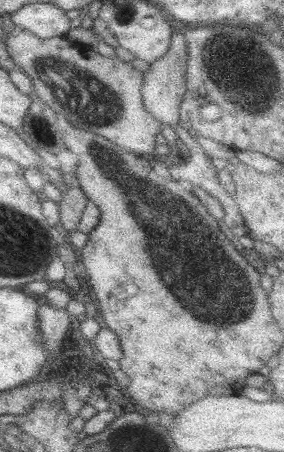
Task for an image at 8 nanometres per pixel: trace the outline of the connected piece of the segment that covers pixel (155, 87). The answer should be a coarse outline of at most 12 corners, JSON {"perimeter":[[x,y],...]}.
{"perimeter":[[186,44],[167,52],[143,72],[143,108],[173,127],[187,90]]}

